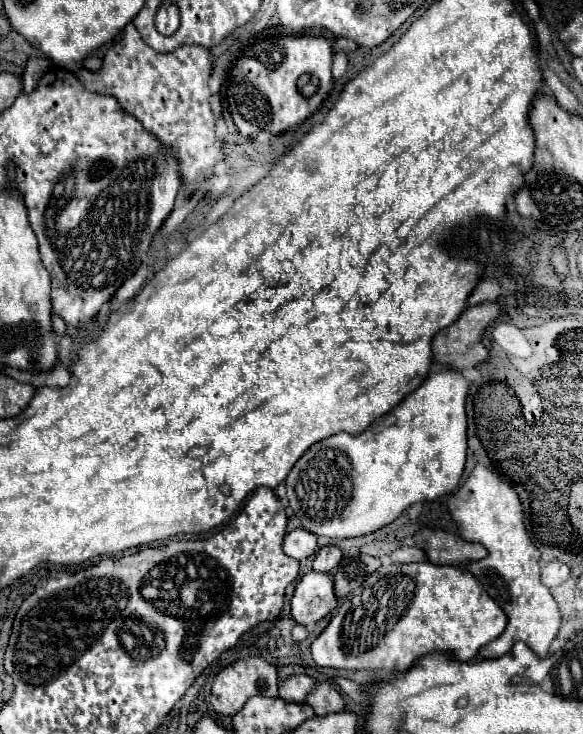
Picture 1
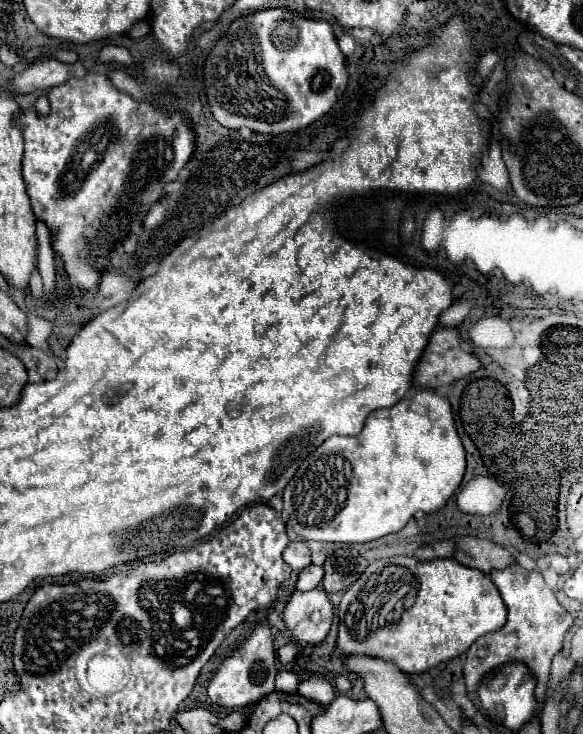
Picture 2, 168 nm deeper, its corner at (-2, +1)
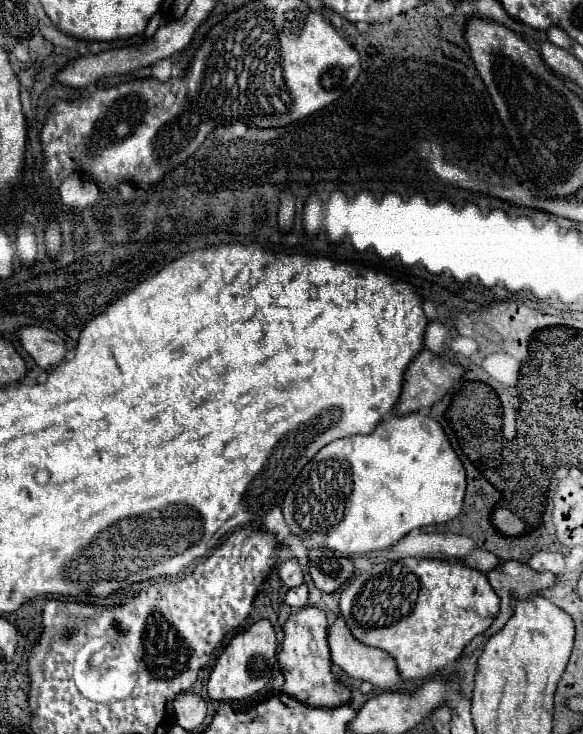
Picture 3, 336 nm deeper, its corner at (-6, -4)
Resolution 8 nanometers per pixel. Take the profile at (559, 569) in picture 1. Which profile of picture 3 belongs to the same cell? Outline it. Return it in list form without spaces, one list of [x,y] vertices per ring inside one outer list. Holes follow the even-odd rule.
[[[539,551],[529,559],[529,567],[533,567],[535,571],[551,571],[557,575],[565,569],[565,557],[561,553]]]

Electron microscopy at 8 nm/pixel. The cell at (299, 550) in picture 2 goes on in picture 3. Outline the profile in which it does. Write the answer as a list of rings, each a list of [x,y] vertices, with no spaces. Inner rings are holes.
[[[291,557],[291,559],[287,559],[285,563],[279,565],[279,577],[287,587],[297,587],[297,585],[301,585],[305,581],[301,563],[295,557]]]

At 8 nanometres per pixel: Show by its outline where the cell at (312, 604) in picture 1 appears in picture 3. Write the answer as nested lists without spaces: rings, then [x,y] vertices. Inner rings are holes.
[[[305,605],[285,621],[283,629],[285,629],[285,641],[277,655],[279,667],[285,675],[283,691],[313,707],[345,705],[351,699],[351,693],[345,685],[337,683],[335,675],[331,673],[331,659],[329,659],[329,645],[327,645],[327,631],[329,631],[327,611],[313,605]]]

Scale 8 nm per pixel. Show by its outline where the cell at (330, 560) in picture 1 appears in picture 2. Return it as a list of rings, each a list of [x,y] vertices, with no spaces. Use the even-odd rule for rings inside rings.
[[[311,564],[305,570],[301,570],[301,574],[297,578],[297,584],[295,584],[295,590],[301,590],[301,592],[313,590],[321,584],[321,580],[323,580],[323,568]]]

